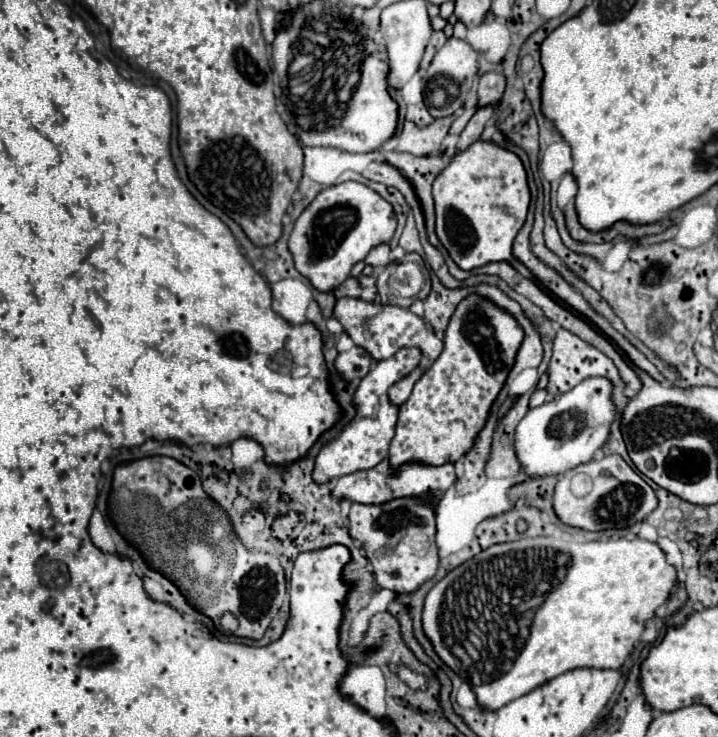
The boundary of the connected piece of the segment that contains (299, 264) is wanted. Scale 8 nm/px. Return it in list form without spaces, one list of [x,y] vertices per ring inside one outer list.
[[[341,182],[319,192],[319,196],[297,218],[289,238],[295,268],[321,292],[337,288],[351,272],[353,264],[365,260],[371,248],[389,242],[395,234],[397,218],[387,200],[361,182]]]

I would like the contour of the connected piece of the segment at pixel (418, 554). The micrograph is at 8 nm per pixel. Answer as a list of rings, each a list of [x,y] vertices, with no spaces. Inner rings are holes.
[[[395,498],[385,504],[353,504],[349,510],[349,532],[367,550],[367,558],[373,564],[375,580],[381,588],[391,588],[397,594],[415,592],[425,580],[433,578],[439,566],[439,552],[435,544],[435,508],[429,498]]]

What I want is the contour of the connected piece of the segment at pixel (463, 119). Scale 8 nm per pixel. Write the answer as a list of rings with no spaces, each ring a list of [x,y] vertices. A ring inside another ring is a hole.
[[[476,105],[476,106],[473,106],[469,109],[464,110],[461,114],[459,114],[456,117],[453,124],[451,125],[451,128],[449,130],[449,134],[459,135],[463,131],[463,129],[465,128],[467,123],[469,122],[469,120],[473,116],[473,114],[475,114],[477,109],[478,109],[478,106]]]

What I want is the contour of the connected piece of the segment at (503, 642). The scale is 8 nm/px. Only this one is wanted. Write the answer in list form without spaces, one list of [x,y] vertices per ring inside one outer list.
[[[537,536],[537,538],[521,538],[515,542],[507,542],[507,544],[495,544],[487,550],[483,550],[481,554],[473,556],[471,560],[467,560],[465,564],[457,566],[455,570],[451,570],[441,582],[437,582],[425,600],[425,608],[423,608],[423,630],[427,634],[427,638],[433,642],[435,652],[439,654],[439,658],[453,670],[457,672],[465,682],[469,682],[469,686],[473,688],[473,692],[477,694],[477,700],[483,708],[487,710],[499,710],[505,704],[509,704],[511,700],[531,692],[533,688],[537,688],[539,684],[567,672],[573,668],[621,668],[627,654],[633,652],[635,644],[641,638],[641,632],[645,630],[645,622],[655,618],[655,610],[659,606],[663,606],[671,596],[671,590],[677,586],[677,570],[675,566],[671,566],[665,558],[665,552],[659,548],[657,542],[649,542],[643,540],[639,536],[627,540],[627,538],[617,538],[617,540],[597,540],[597,542],[585,542],[585,544],[575,544],[575,542],[565,542],[565,540],[555,540],[555,538],[547,538],[547,536]]]

